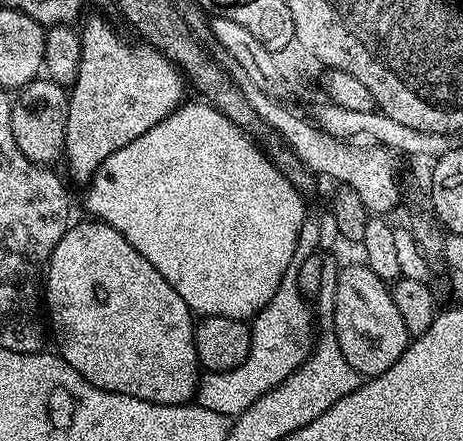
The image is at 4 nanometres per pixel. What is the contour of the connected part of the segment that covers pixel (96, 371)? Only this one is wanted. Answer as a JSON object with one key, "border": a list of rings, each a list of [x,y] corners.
{"border":[[[88,221],[81,222],[78,226],[77,223],[70,225],[65,235],[59,240],[59,244],[55,244],[49,257],[49,265],[43,274],[43,302],[47,307],[47,322],[51,327],[52,341],[53,338],[57,341],[58,348],[56,347],[56,349],[59,351],[60,357],[64,358],[67,364],[71,364],[71,368],[75,368],[75,372],[79,372],[91,384],[116,394],[125,394],[130,400],[154,402],[157,406],[192,403],[203,377],[203,370],[195,352],[195,336],[193,335],[195,315],[193,311],[183,300],[183,296],[179,296],[179,292],[175,292],[175,288],[171,288],[171,284],[167,284],[167,280],[163,280],[163,276],[159,276],[155,264],[151,264],[151,260],[147,260],[147,256],[143,256],[131,244],[127,244],[127,240],[118,230],[111,228],[105,222]]]}

